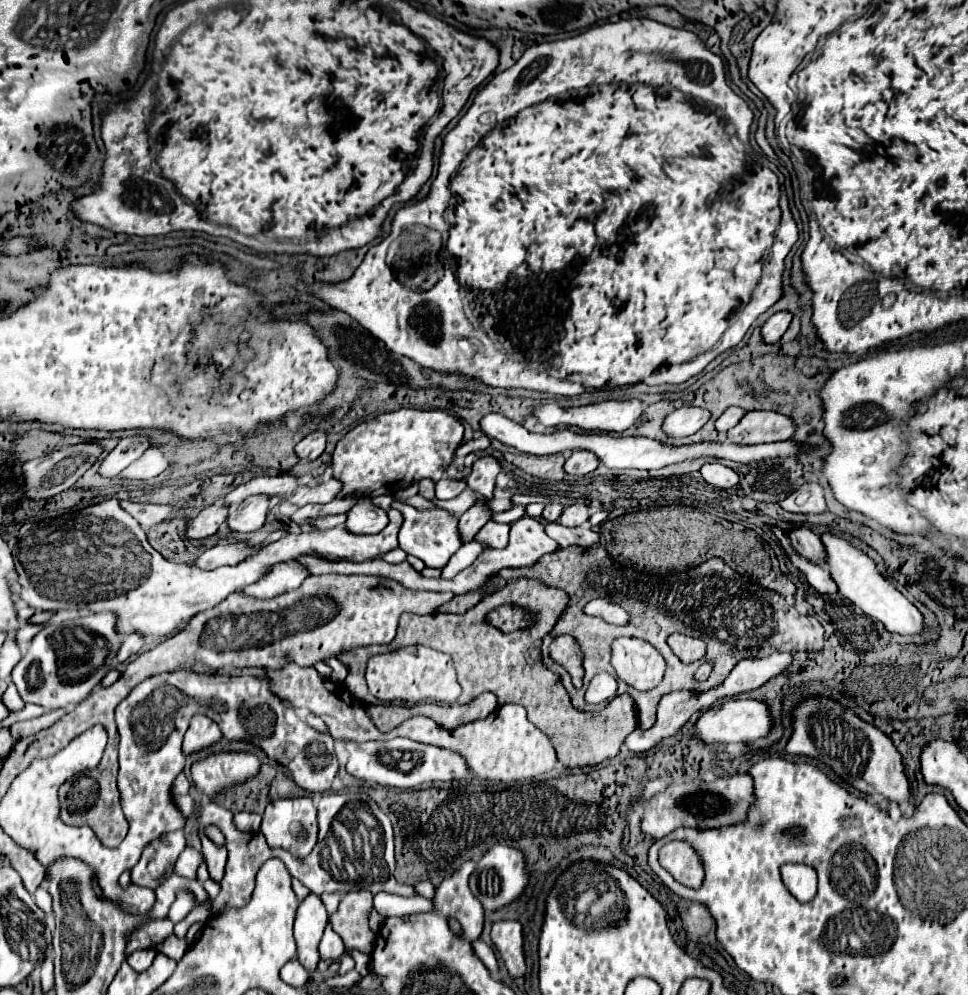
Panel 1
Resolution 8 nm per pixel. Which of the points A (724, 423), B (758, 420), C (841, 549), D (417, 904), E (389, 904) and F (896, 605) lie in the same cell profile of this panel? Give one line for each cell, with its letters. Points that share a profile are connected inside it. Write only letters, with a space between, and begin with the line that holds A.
A
B
C F
D E

